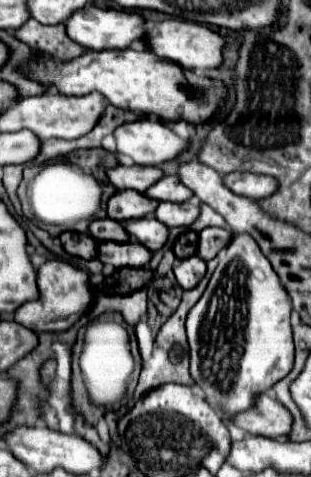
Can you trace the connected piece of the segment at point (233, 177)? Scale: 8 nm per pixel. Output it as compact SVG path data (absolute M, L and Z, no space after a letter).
M252 172L226 174L224 176L224 184L232 192L236 192L240 196L254 198L254 200L268 198L278 188L278 180L274 180L272 176L262 176L262 174L252 174Z

